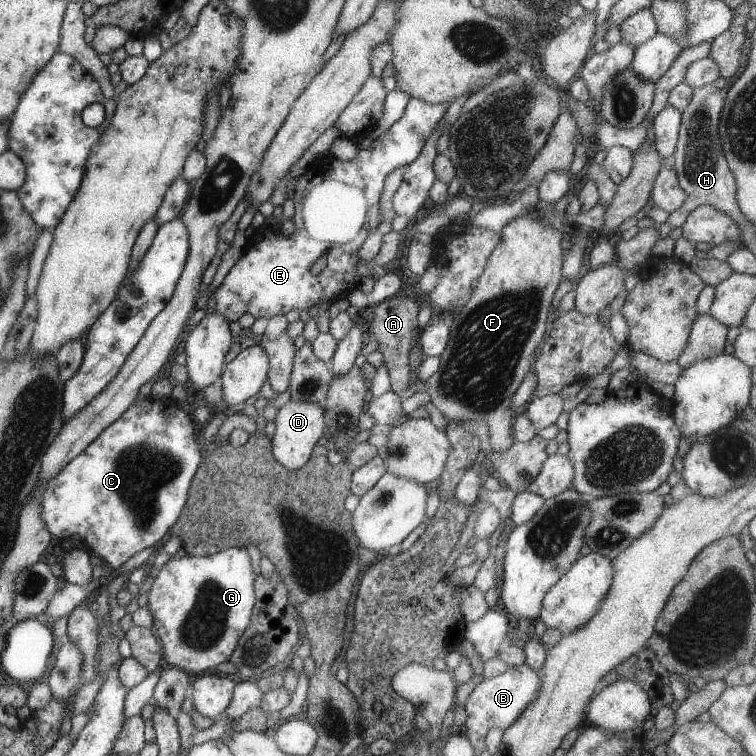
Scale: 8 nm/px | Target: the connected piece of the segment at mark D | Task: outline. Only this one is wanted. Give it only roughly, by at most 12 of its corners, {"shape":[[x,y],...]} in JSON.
{"shape":[[285,402],[271,458],[300,468],[323,435],[321,405]]}

